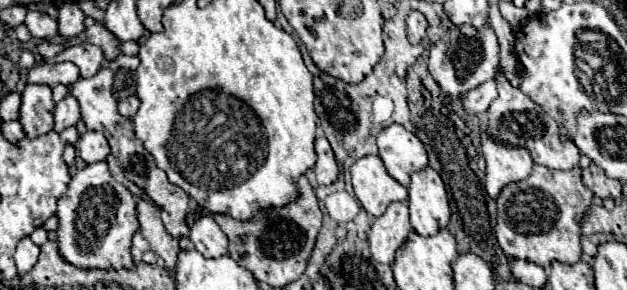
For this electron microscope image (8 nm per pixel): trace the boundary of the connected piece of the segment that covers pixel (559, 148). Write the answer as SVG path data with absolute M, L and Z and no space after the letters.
M498 69L498 73L496 73L496 85L498 85L498 97L488 107L488 121L486 121L488 133L492 133L492 137L500 137L500 141L508 141L510 145L528 147L534 163L546 165L550 169L578 167L582 155L576 149L574 141L570 141L566 135L562 135L558 123L540 105L536 105L520 89L512 87L510 81L504 77L502 69Z

